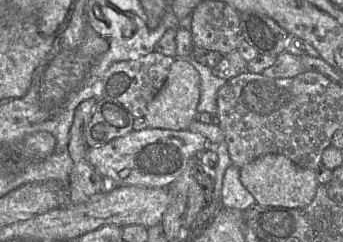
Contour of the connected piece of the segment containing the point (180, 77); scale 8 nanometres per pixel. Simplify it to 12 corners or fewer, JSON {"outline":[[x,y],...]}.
{"outline":[[175,59],[147,107],[148,128],[186,130],[198,115],[200,75]]}

